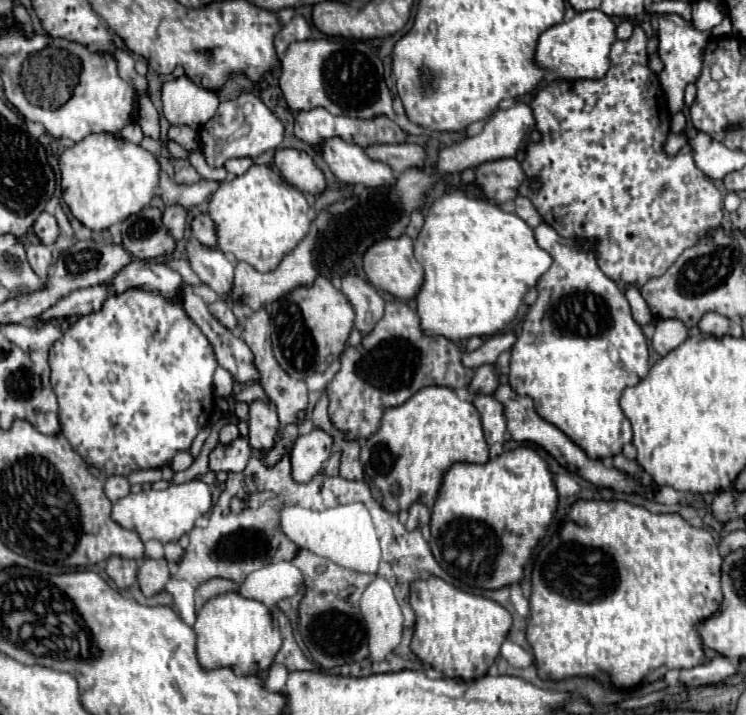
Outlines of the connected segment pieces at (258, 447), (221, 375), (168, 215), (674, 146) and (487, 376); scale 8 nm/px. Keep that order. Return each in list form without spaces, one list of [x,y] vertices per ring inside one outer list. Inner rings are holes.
[[[253,401],[249,411],[249,443],[255,451],[265,453],[273,447],[277,431],[279,431],[279,417],[275,409],[263,401]]]
[[[217,367],[215,371],[215,377],[213,377],[213,383],[215,383],[215,393],[223,399],[229,399],[231,397],[231,389],[233,389],[233,377],[223,369],[223,367]]]
[[[169,205],[165,209],[163,223],[175,239],[183,239],[183,229],[185,229],[185,223],[187,223],[187,215],[189,215],[189,211],[181,205]]]
[[[671,133],[669,135],[669,139],[667,139],[667,143],[665,143],[665,151],[669,153],[669,155],[675,155],[683,145],[687,145],[687,135],[685,133]]]
[[[483,365],[475,371],[473,381],[469,383],[469,393],[477,395],[477,393],[489,393],[493,395],[493,391],[497,389],[499,379],[495,375],[495,367],[493,365]]]

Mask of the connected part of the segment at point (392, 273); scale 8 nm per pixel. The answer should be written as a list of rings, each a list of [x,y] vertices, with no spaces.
[[[405,235],[399,239],[383,239],[383,241],[375,243],[363,255],[363,269],[367,273],[369,283],[375,289],[387,291],[399,299],[415,299],[423,285],[423,267],[413,255],[413,239],[405,237]]]

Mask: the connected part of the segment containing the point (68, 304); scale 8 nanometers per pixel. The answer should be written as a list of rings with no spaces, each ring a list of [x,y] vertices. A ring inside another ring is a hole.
[[[95,285],[93,289],[75,289],[65,297],[65,301],[57,301],[53,309],[47,309],[41,313],[41,317],[35,317],[35,321],[49,321],[49,319],[67,319],[67,317],[83,317],[91,311],[99,311],[103,301],[109,297],[109,291],[105,285]]]

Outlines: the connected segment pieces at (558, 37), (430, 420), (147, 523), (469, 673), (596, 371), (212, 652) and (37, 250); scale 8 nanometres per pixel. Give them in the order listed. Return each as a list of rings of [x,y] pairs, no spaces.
[[[597,9],[581,11],[571,21],[557,23],[541,33],[537,43],[537,63],[549,71],[557,71],[561,79],[601,79],[609,69],[609,49],[613,45],[617,25]]]
[[[425,387],[403,405],[387,409],[379,431],[367,439],[365,447],[361,447],[361,465],[365,471],[365,481],[371,487],[373,497],[389,513],[407,511],[415,501],[433,507],[443,483],[443,475],[453,463],[485,463],[487,459],[489,449],[483,437],[481,417],[477,409],[471,401],[461,401],[449,387]]]
[[[193,479],[183,485],[169,485],[163,491],[149,489],[149,491],[129,493],[127,497],[119,499],[113,505],[111,517],[121,527],[135,531],[143,541],[157,539],[161,543],[169,543],[169,541],[179,541],[181,535],[189,533],[195,527],[195,521],[201,515],[205,515],[211,509],[211,505],[213,497],[207,483],[203,483],[201,479]]]
[[[439,577],[411,583],[411,607],[417,615],[411,651],[449,679],[473,681],[483,677],[497,659],[497,645],[505,641],[511,629],[511,613],[505,607],[465,593]]]
[[[541,223],[535,227],[535,239],[541,249],[553,253],[553,273],[541,277],[537,291],[539,299],[529,309],[519,339],[511,349],[509,385],[519,395],[529,395],[535,411],[555,427],[559,427],[575,445],[591,459],[605,459],[621,453],[625,443],[631,443],[631,423],[619,407],[619,397],[625,387],[637,385],[650,369],[647,339],[641,327],[633,321],[629,301],[623,291],[597,265],[597,255],[587,241],[563,239],[553,227]]]
[[[235,591],[209,599],[201,607],[201,613],[197,613],[193,629],[197,633],[197,657],[205,669],[231,667],[237,675],[267,671],[281,649],[281,633],[273,625],[269,607],[261,601],[241,597]]]
[[[31,241],[25,245],[25,251],[27,251],[27,259],[29,259],[29,265],[31,269],[41,277],[49,277],[49,267],[53,265],[53,259],[51,259],[51,249],[43,243],[37,243],[37,241]]]

